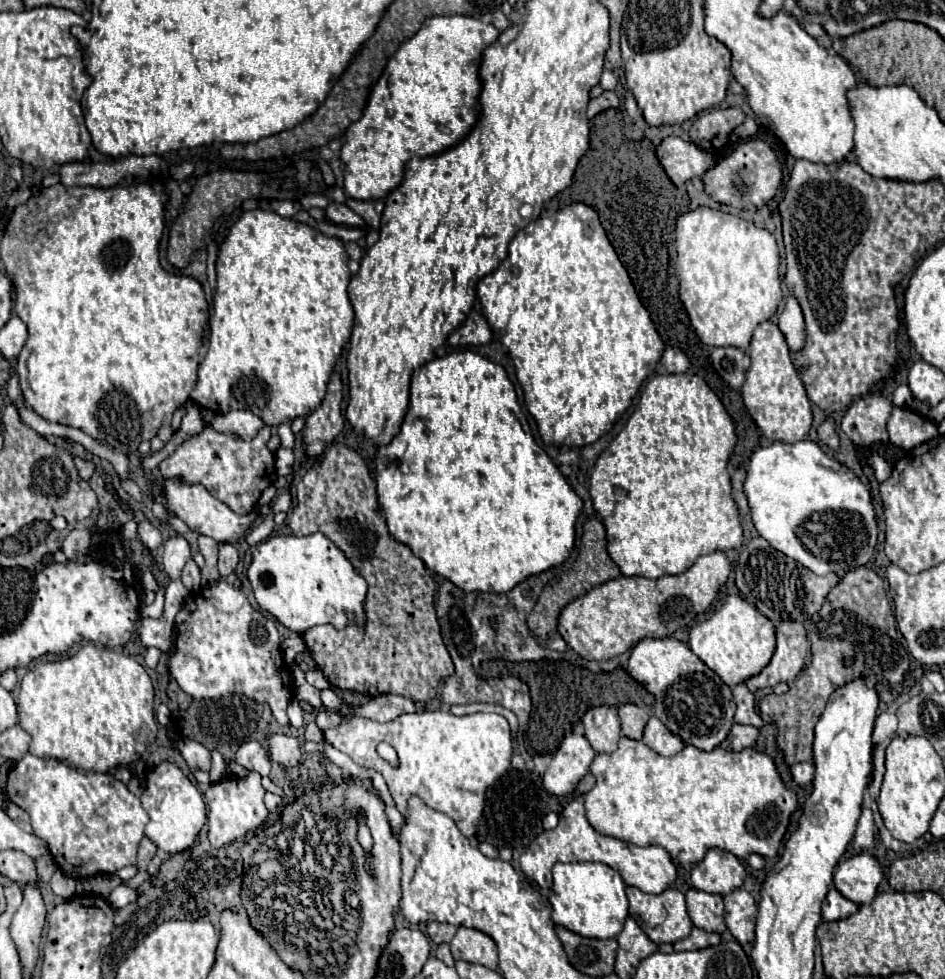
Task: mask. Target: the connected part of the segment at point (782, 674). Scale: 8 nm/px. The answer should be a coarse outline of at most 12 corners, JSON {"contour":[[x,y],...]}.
{"contour":[[782,622],[768,666],[744,682],[750,692],[792,682],[810,648],[804,626]]}

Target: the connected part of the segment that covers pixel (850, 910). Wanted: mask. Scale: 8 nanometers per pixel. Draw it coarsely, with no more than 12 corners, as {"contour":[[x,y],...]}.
{"contour":[[834,886],[822,902],[822,920],[842,920],[858,910]]}

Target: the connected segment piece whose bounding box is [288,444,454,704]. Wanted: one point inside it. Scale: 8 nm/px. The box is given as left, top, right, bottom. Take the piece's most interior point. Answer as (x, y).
(399, 649)

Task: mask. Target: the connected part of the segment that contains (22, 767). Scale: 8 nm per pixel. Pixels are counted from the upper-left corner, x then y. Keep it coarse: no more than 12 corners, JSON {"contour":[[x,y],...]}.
{"contour":[[26,754],[6,796],[70,876],[136,864],[148,814],[112,774]]}

